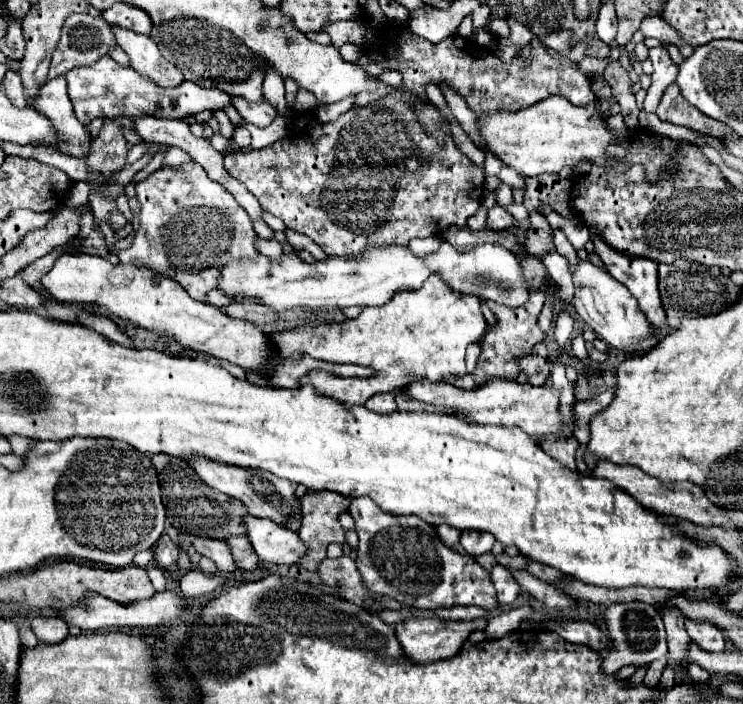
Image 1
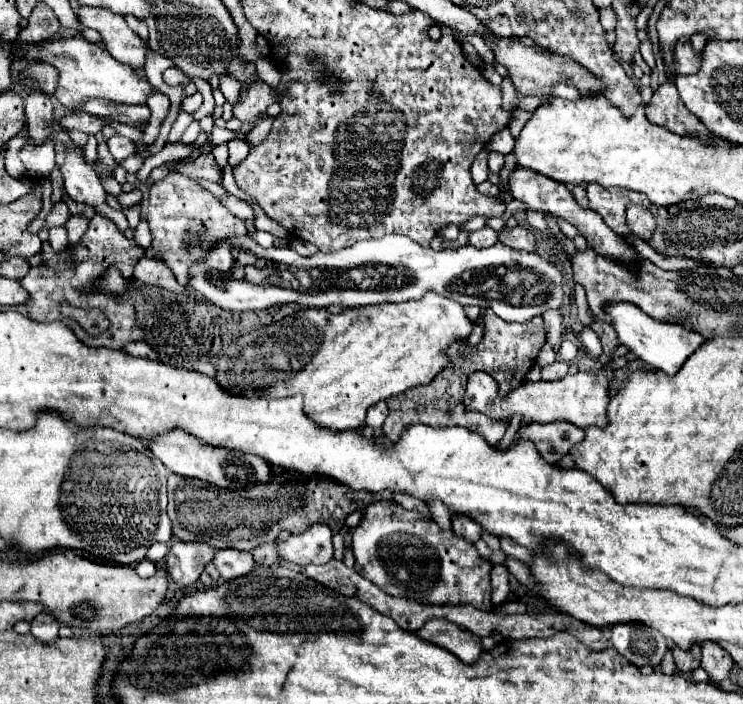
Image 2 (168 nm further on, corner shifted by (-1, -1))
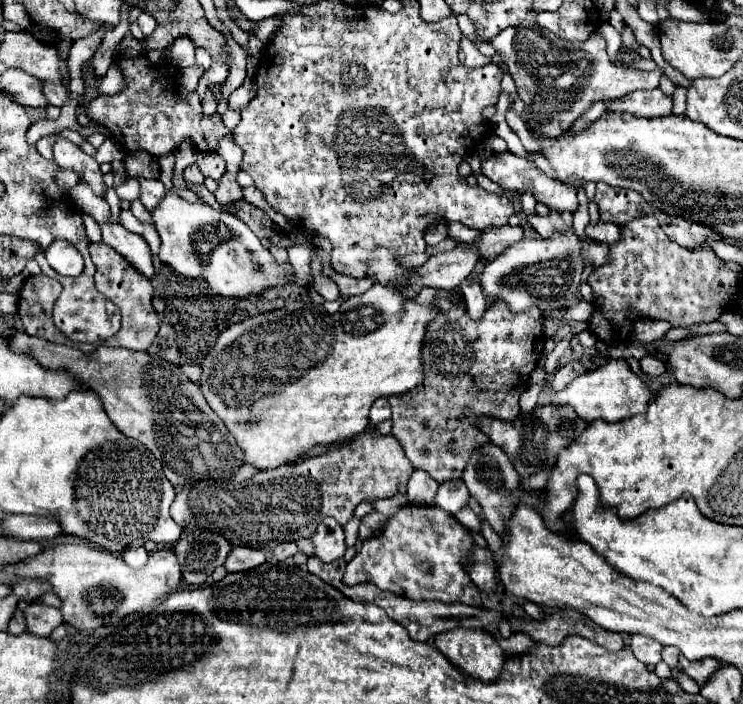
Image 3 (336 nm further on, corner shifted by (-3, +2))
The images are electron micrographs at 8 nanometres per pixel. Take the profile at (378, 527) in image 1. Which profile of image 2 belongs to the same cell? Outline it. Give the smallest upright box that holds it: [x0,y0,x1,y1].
[353,500,491,610]

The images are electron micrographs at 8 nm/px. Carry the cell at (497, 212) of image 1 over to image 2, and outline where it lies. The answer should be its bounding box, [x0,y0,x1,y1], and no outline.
[469,226,499,248]

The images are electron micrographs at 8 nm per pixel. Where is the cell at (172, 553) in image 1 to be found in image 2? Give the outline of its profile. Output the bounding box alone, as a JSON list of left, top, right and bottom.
[165,540,213,586]

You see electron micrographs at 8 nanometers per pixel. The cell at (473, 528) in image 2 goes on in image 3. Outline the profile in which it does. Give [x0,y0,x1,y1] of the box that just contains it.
[435,479,469,515]

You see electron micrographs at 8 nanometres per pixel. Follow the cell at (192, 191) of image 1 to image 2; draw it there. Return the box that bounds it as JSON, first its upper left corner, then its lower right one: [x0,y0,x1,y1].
[145,172,247,286]

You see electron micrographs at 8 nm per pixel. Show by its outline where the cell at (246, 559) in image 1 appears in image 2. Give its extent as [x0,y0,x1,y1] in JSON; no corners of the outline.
[251,544,281,566]

